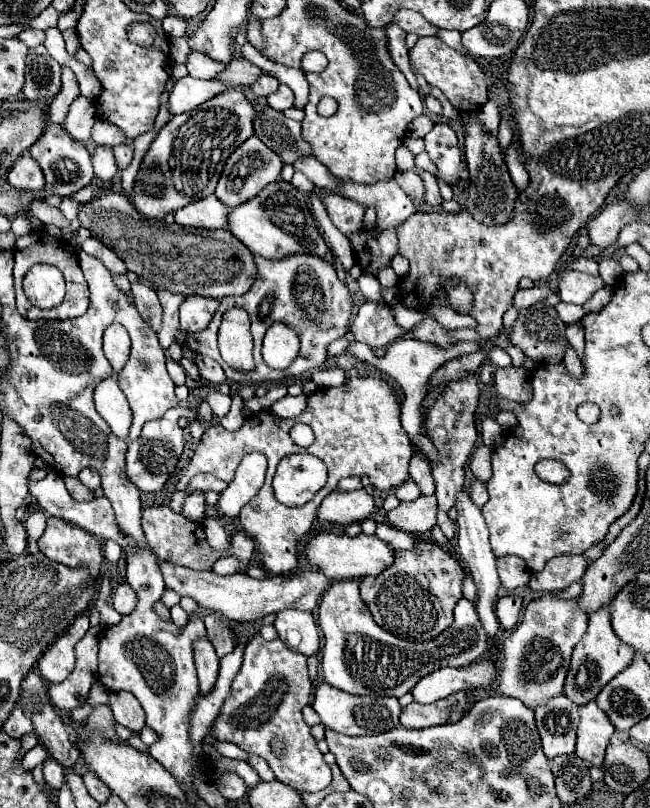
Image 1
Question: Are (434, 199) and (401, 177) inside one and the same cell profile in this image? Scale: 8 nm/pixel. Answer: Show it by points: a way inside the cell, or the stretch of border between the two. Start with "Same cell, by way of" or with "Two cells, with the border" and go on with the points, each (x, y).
Two cells, with the border (419, 172), (419, 175), (421, 176), (424, 182), (424, 205)

